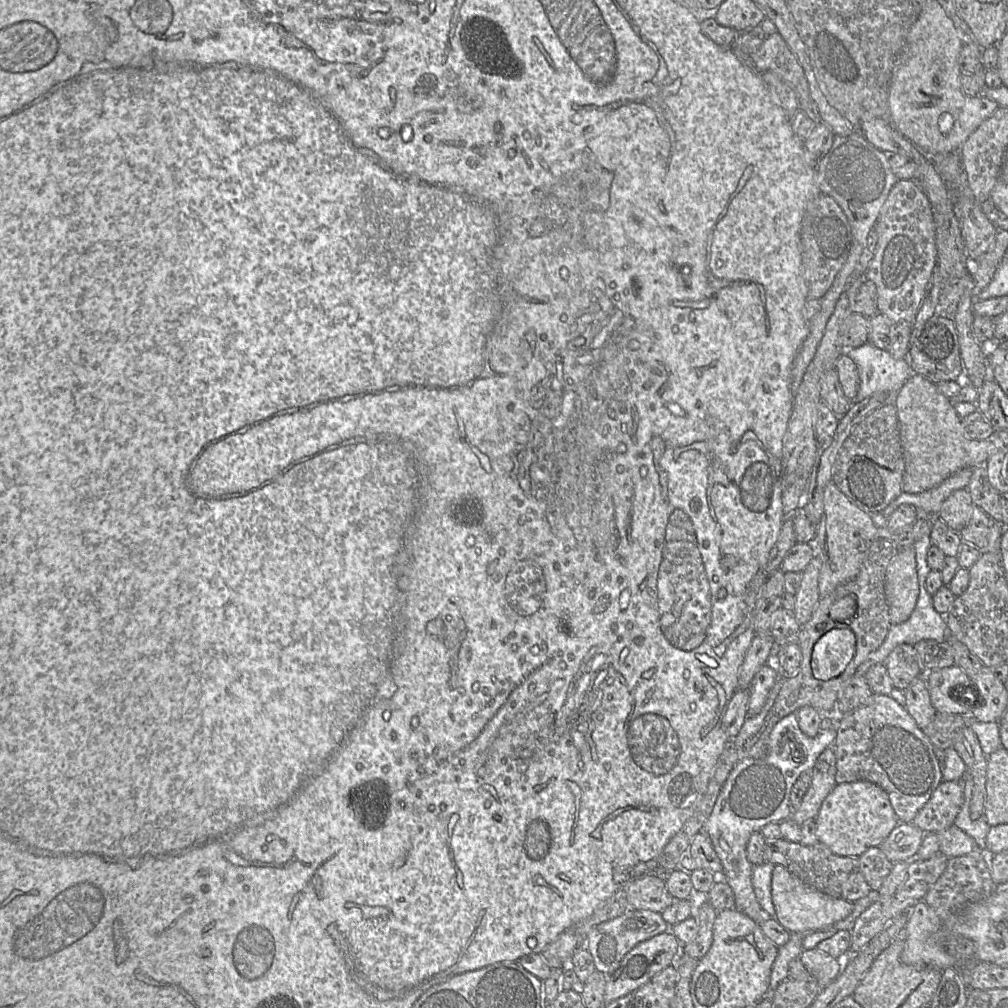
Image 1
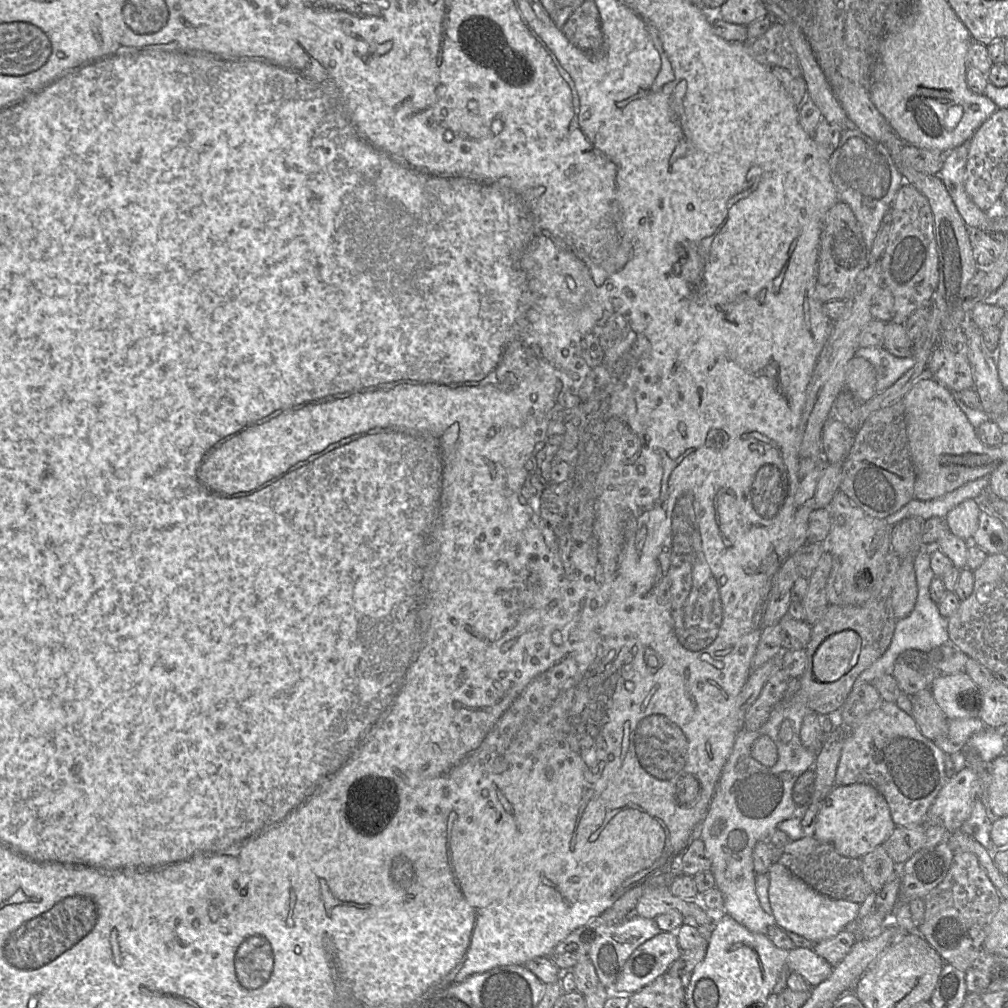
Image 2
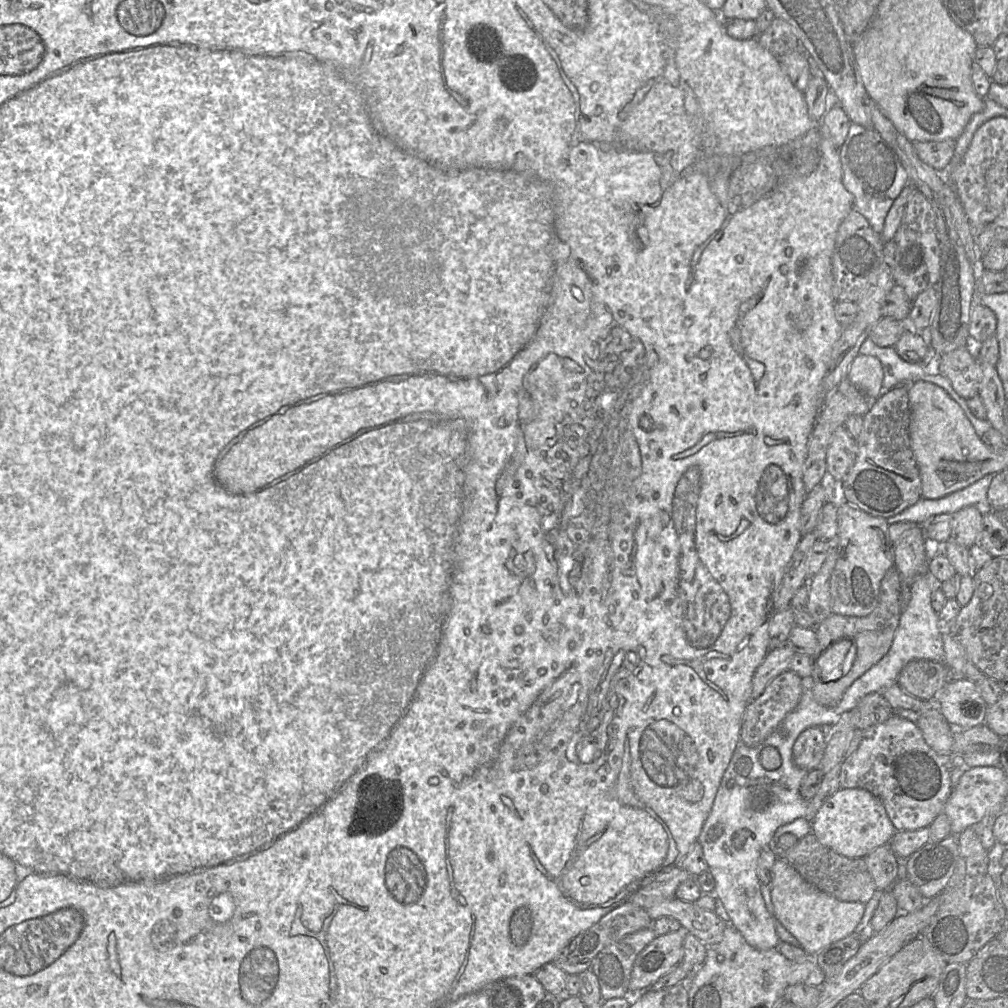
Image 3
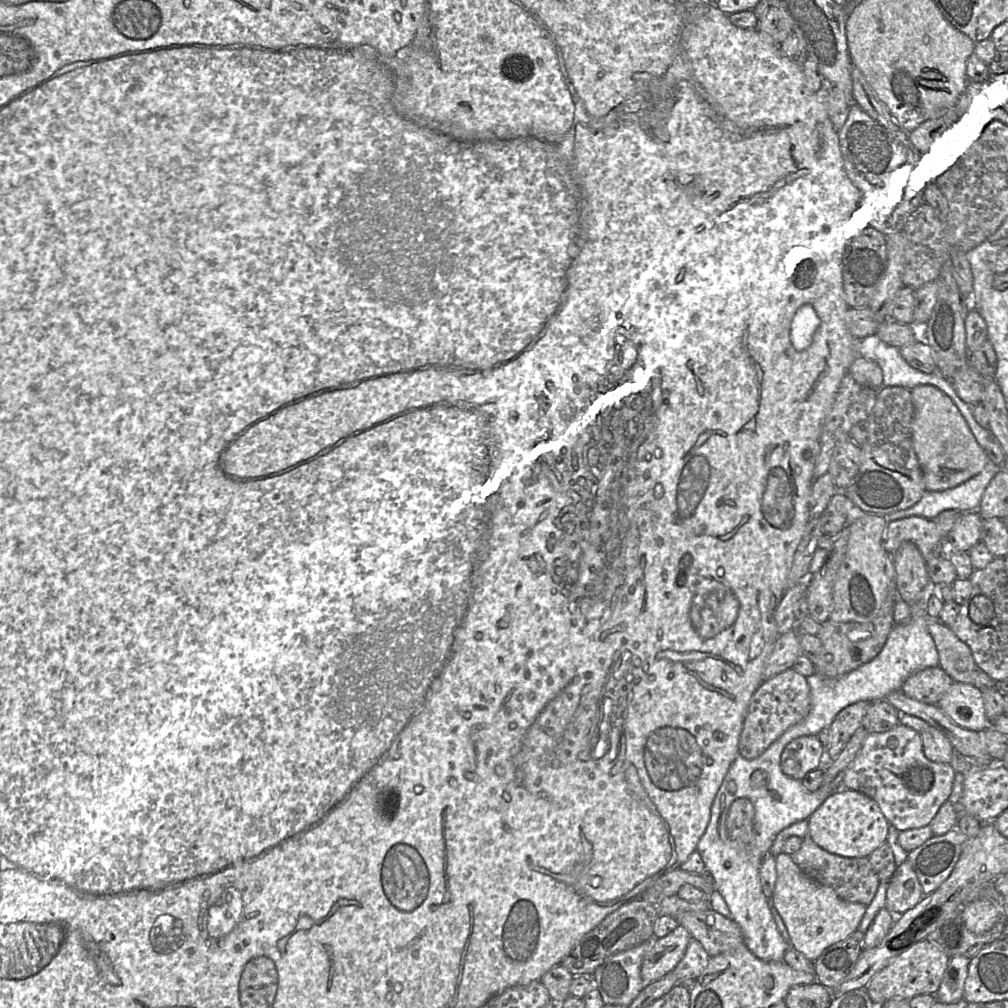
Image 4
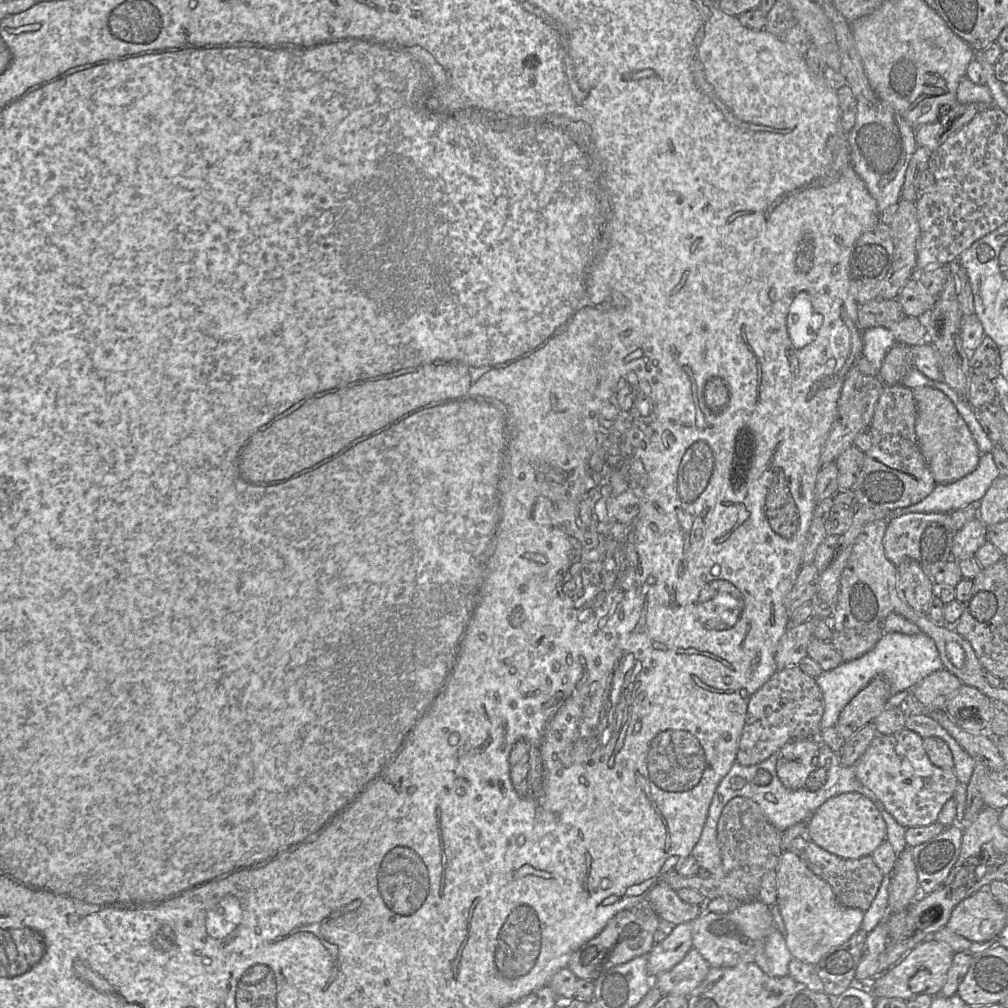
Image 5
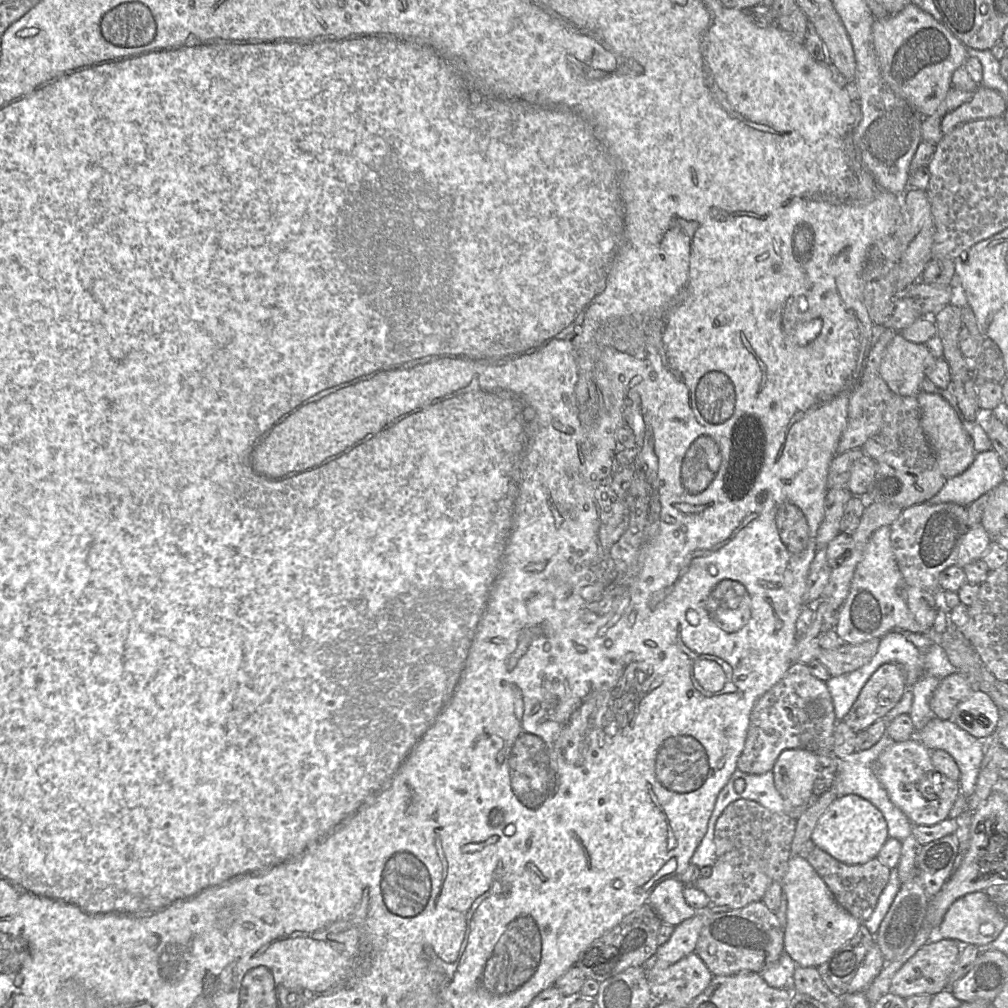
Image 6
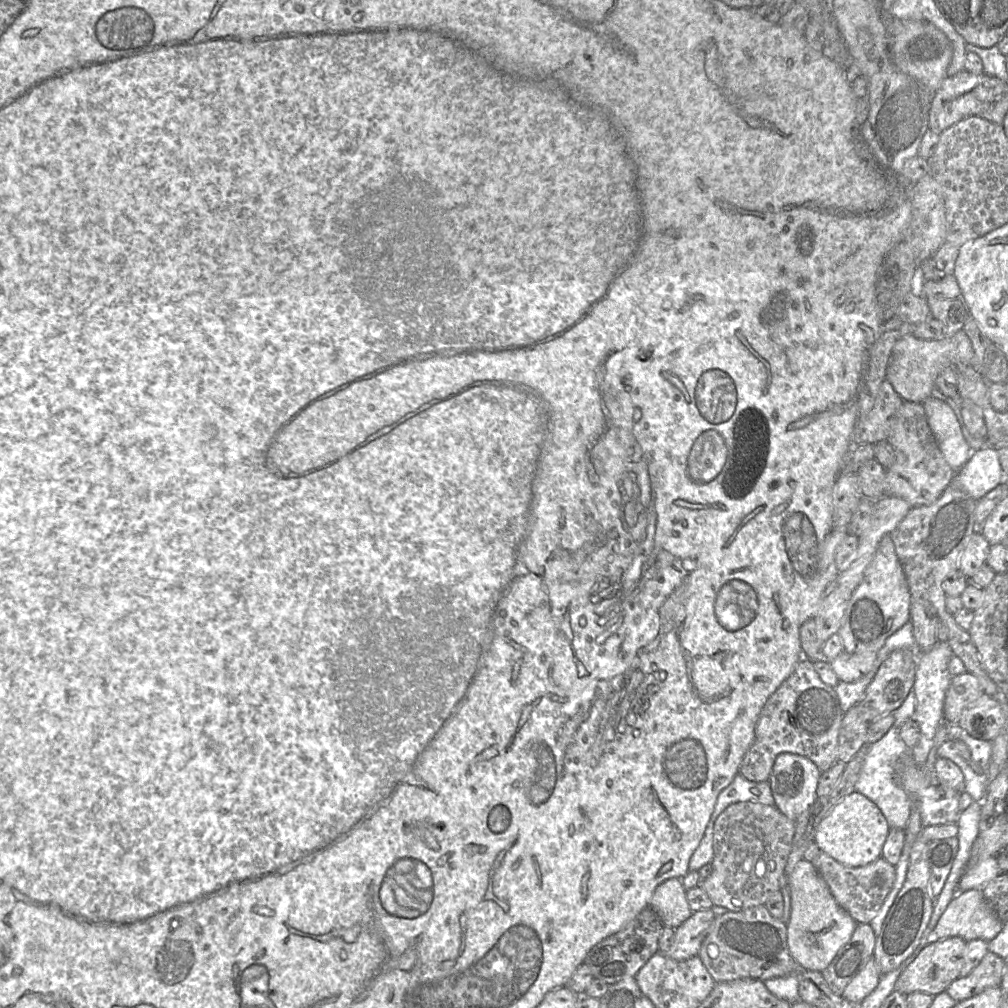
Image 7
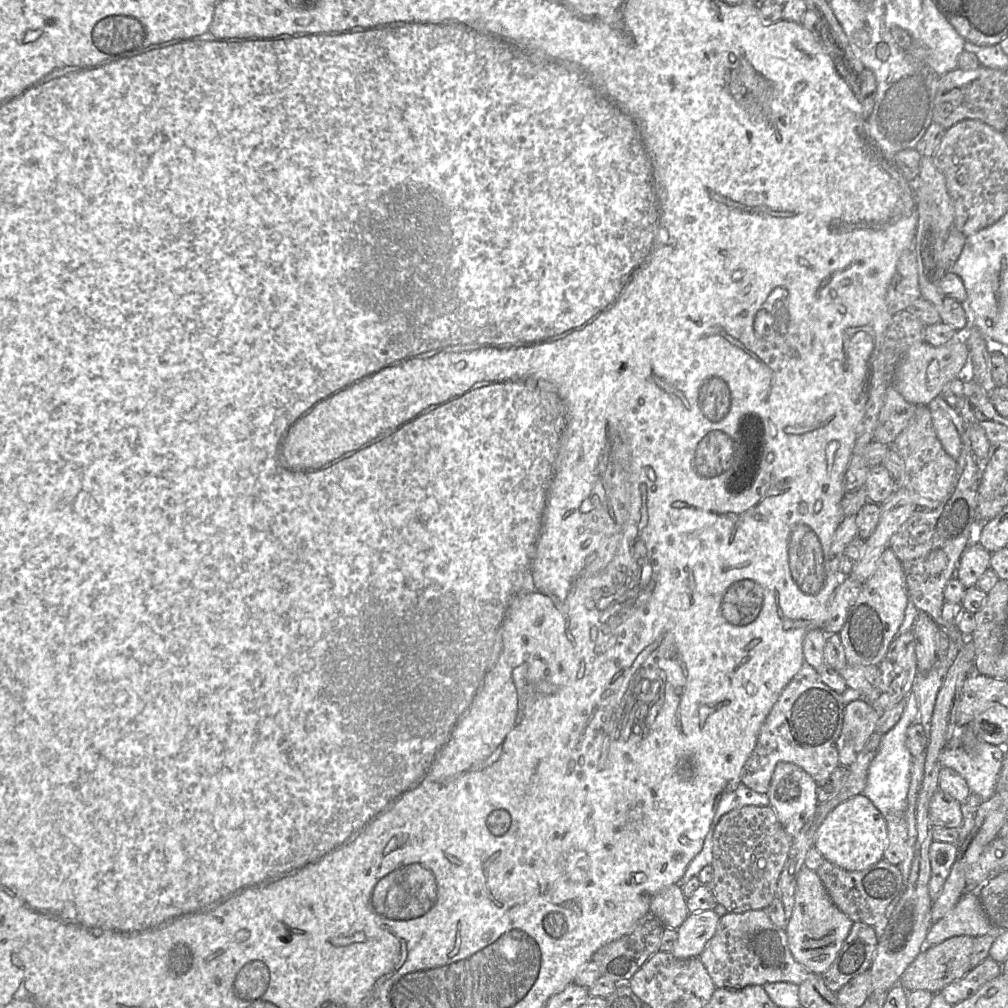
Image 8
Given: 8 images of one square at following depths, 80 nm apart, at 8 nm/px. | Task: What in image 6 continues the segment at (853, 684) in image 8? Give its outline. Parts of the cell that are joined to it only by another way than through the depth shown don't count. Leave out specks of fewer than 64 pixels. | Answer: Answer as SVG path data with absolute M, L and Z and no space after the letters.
M880 639L861 644L843 643L835 649L820 649L817 659L826 667L831 676L852 672L866 663L877 652Z

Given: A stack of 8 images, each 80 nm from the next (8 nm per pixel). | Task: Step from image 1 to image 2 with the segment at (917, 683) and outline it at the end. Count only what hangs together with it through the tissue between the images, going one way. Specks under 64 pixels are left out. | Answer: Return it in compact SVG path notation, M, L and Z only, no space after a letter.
M924 689L910 696L912 714L921 733L935 741L948 731L948 719L934 700L930 689Z

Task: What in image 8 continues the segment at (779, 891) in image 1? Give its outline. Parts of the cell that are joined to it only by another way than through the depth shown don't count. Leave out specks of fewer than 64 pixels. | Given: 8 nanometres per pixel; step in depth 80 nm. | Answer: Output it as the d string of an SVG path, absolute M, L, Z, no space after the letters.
M802 866L796 877L793 912L786 926L788 946L793 958L811 972L821 975L835 960L853 923L833 903L816 871Z

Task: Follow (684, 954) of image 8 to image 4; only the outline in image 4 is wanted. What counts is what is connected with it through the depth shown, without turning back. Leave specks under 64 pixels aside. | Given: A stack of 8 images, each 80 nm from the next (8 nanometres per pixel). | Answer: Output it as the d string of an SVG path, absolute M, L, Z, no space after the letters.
M678 925L665 937L655 938L655 943L644 956L641 966L644 987L675 969L691 939L690 933L682 925Z

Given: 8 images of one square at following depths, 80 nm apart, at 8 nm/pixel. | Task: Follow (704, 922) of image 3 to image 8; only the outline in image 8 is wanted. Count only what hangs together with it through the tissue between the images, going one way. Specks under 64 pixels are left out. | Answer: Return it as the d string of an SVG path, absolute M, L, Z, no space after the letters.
M765 909L728 912L720 917L714 936L699 958L716 988L742 989L771 982L800 985L813 973L793 958L786 929L774 925Z

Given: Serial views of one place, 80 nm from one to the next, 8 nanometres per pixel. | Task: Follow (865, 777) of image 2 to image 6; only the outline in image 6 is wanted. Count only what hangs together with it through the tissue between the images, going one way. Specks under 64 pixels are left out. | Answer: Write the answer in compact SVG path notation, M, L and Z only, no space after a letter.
M915 736L886 747L874 764L874 771L892 803L913 825L930 826L947 819L959 795L959 781L949 779L934 767L930 750Z

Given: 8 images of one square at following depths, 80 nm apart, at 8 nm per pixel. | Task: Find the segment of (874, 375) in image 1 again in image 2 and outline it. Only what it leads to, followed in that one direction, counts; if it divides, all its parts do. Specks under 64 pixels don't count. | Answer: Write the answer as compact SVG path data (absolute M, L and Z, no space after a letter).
M859 347L855 356L868 360L876 371L876 392L893 385L915 365L913 358L897 357L882 347Z

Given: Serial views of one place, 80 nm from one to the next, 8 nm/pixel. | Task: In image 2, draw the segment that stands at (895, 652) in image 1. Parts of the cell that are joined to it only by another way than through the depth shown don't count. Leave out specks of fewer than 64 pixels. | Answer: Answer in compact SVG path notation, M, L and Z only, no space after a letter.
M909 649L896 659L891 674L903 694L912 696L924 689L930 689L938 671L930 663L927 654Z

